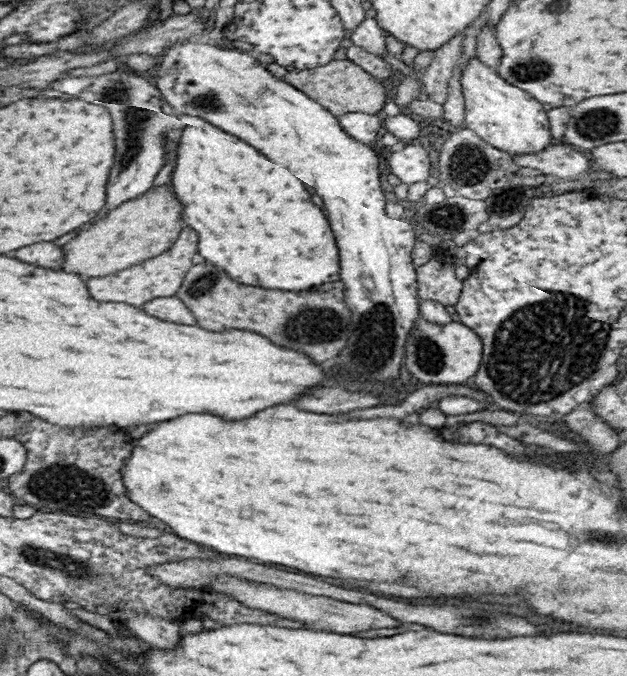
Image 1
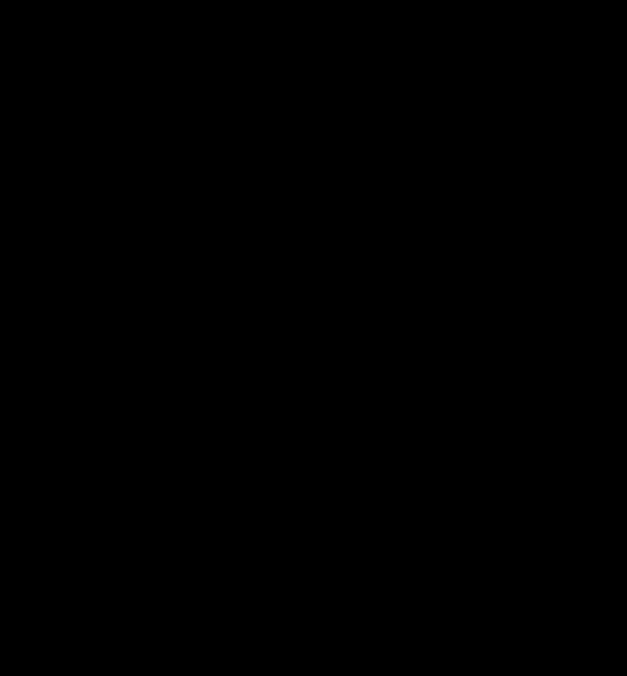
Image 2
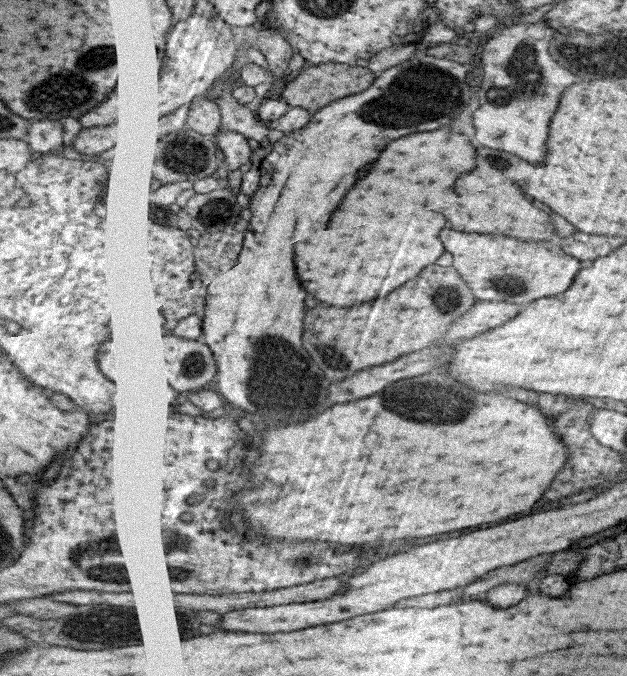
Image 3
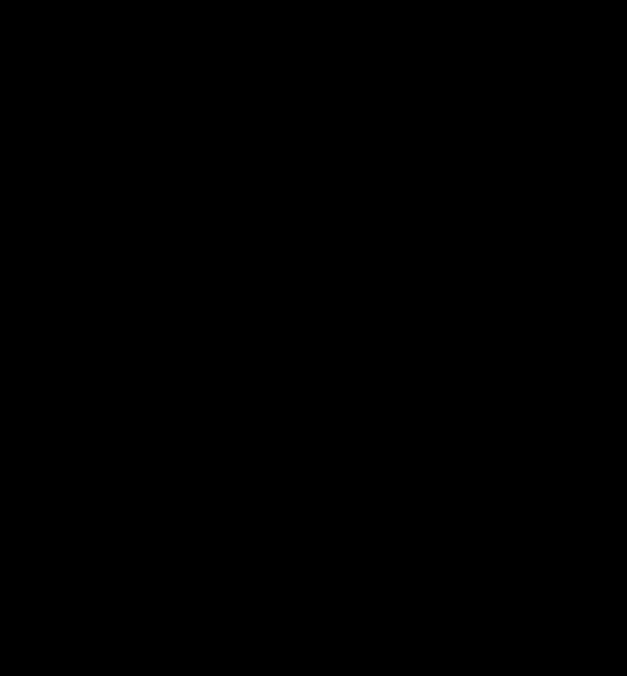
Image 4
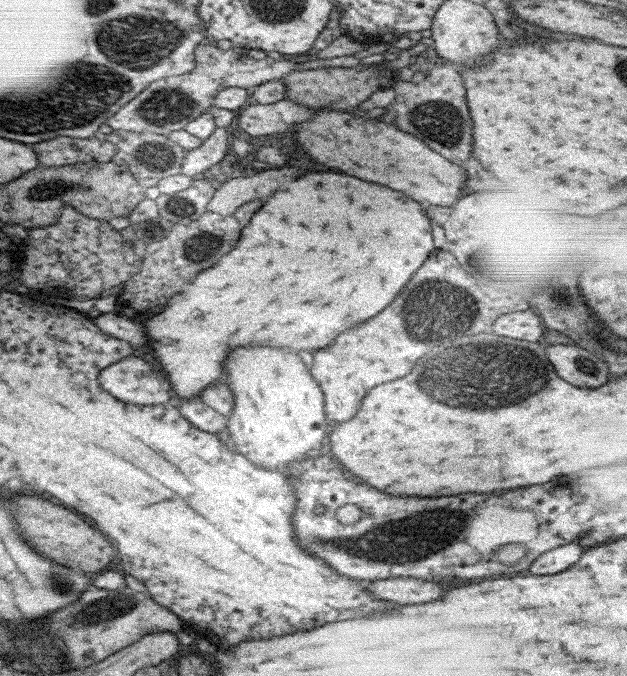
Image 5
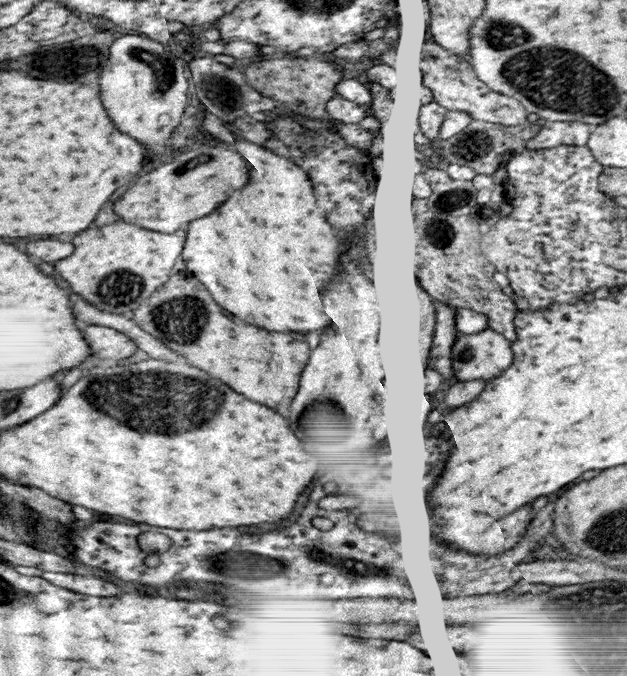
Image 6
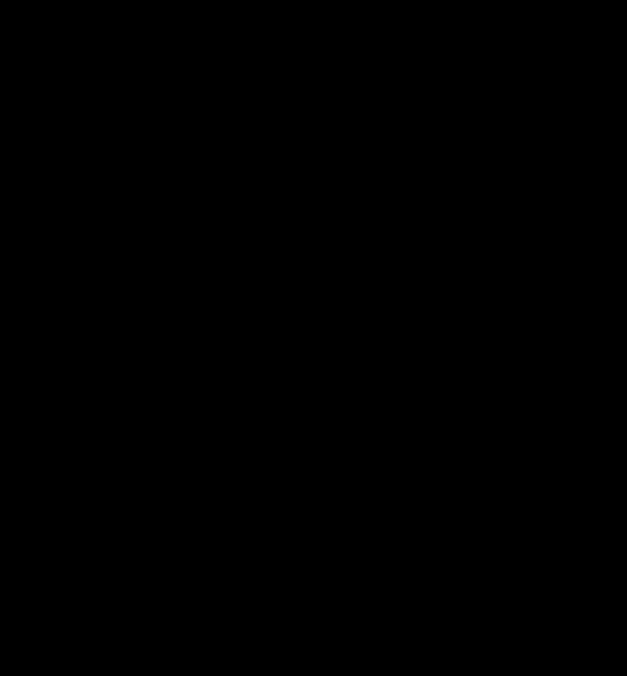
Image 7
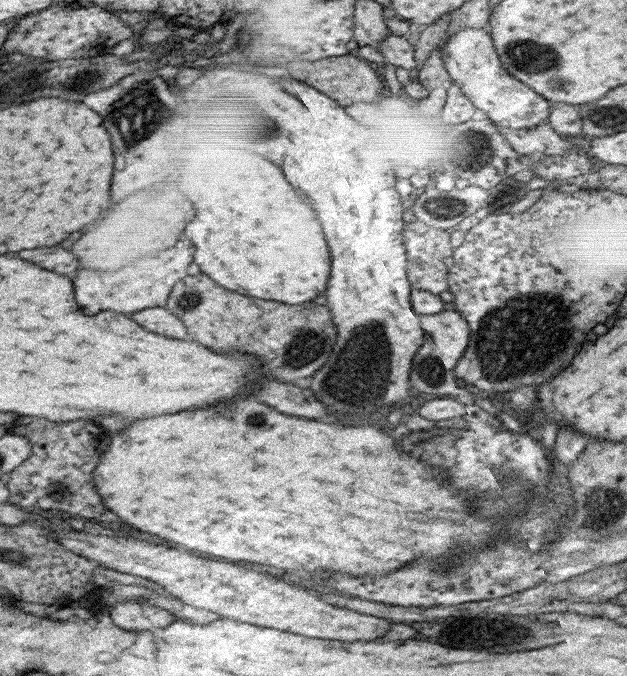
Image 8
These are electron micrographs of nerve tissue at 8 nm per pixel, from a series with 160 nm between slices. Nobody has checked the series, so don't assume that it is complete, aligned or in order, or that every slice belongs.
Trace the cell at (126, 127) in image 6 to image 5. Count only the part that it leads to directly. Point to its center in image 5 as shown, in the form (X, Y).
(462, 32)

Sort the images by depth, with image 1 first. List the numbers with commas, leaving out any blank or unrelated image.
1, 8, 3, 6, 5

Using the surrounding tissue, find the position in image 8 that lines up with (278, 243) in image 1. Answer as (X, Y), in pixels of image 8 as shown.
(271, 251)

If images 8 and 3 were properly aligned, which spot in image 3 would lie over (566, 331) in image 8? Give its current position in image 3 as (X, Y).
(9, 351)

